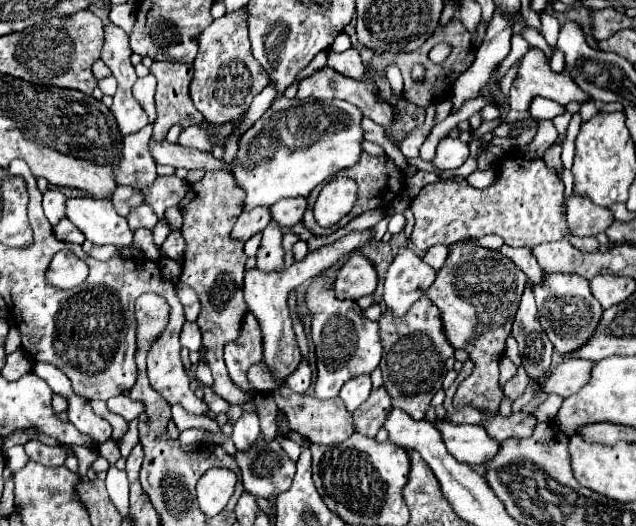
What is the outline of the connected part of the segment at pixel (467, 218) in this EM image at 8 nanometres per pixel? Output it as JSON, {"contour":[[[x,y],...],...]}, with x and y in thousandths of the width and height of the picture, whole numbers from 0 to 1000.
{"contour":[[[797,287],[781,314],[785,340],[766,359],[747,359],[725,337],[709,337],[703,344],[687,344],[668,352],[659,371],[646,382],[646,401],[653,409],[653,432],[643,458],[659,473],[671,477],[681,466],[712,466],[728,454],[753,454],[759,447],[785,447],[800,470],[844,470],[847,462],[879,458],[895,447],[888,413],[882,409],[885,386],[885,344],[866,325],[854,302],[825,302],[819,287]]]}

